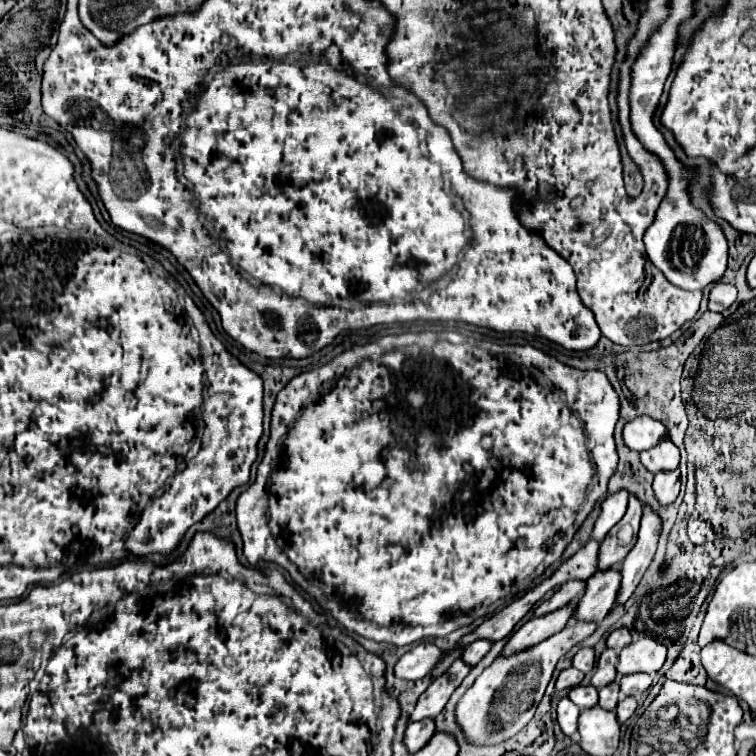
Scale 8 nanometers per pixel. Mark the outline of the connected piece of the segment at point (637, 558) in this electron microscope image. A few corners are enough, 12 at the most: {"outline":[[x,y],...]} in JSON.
{"outline":[[646,505],[638,539],[620,569],[624,603],[658,547],[662,519]]}

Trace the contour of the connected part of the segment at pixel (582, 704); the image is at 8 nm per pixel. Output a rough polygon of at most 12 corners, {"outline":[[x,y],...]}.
{"outline":[[592,685],[572,687],[568,693],[580,709],[598,703],[598,691]]}

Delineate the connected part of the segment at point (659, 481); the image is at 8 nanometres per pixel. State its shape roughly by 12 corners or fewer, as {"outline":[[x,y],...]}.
{"outline":[[680,469],[660,471],[654,493],[670,505],[680,493]]}

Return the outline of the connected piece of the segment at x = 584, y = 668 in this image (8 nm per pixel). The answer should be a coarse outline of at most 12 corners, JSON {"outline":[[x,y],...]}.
{"outline":[[582,647],[574,655],[574,667],[590,673],[594,649]]}

